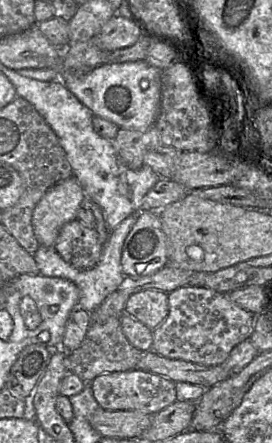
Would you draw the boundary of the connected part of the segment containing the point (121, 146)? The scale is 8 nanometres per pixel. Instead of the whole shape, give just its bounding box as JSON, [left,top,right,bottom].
[112,124,162,170]

